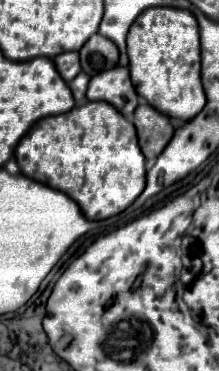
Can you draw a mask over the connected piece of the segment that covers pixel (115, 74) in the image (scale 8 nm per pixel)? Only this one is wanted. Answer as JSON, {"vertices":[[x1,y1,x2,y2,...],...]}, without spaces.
{"vertices":[[124,66,110,68,108,72,100,72,100,76,94,76,90,80,86,98,104,100,104,102,112,104,128,120,134,118,132,114,134,114,134,108,138,106,138,94,130,80,128,68,124,68]]}

